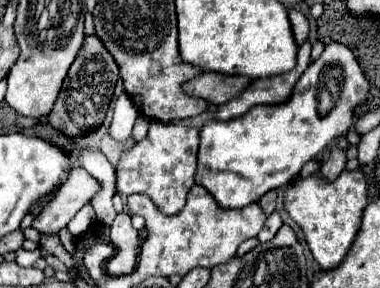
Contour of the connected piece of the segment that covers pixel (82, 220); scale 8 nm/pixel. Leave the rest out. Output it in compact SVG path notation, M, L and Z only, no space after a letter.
M87 204L87 206L83 206L83 208L75 214L75 218L67 224L67 230L69 230L73 236L79 236L79 234L83 234L83 232L89 228L89 224L91 224L93 220L95 220L93 206Z

